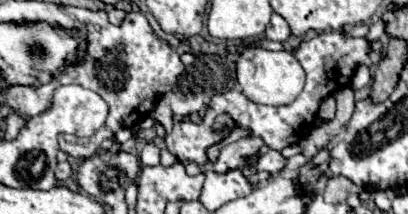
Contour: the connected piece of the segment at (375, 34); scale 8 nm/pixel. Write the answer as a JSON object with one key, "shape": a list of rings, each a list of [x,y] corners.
{"shape":[[[378,21],[378,23],[372,23],[372,27],[370,27],[370,31],[368,31],[368,35],[366,35],[364,39],[366,39],[368,43],[380,41],[384,44],[384,48],[386,48],[392,38],[386,34],[385,24]]]}

